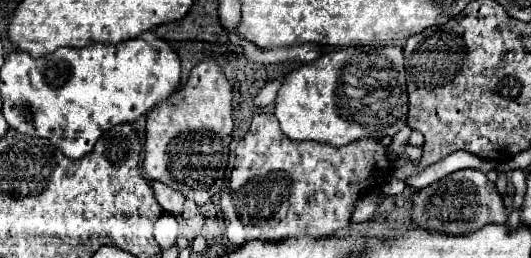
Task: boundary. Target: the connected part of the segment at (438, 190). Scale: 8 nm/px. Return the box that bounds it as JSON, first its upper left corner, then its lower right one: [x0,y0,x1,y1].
[413,170,509,234]

